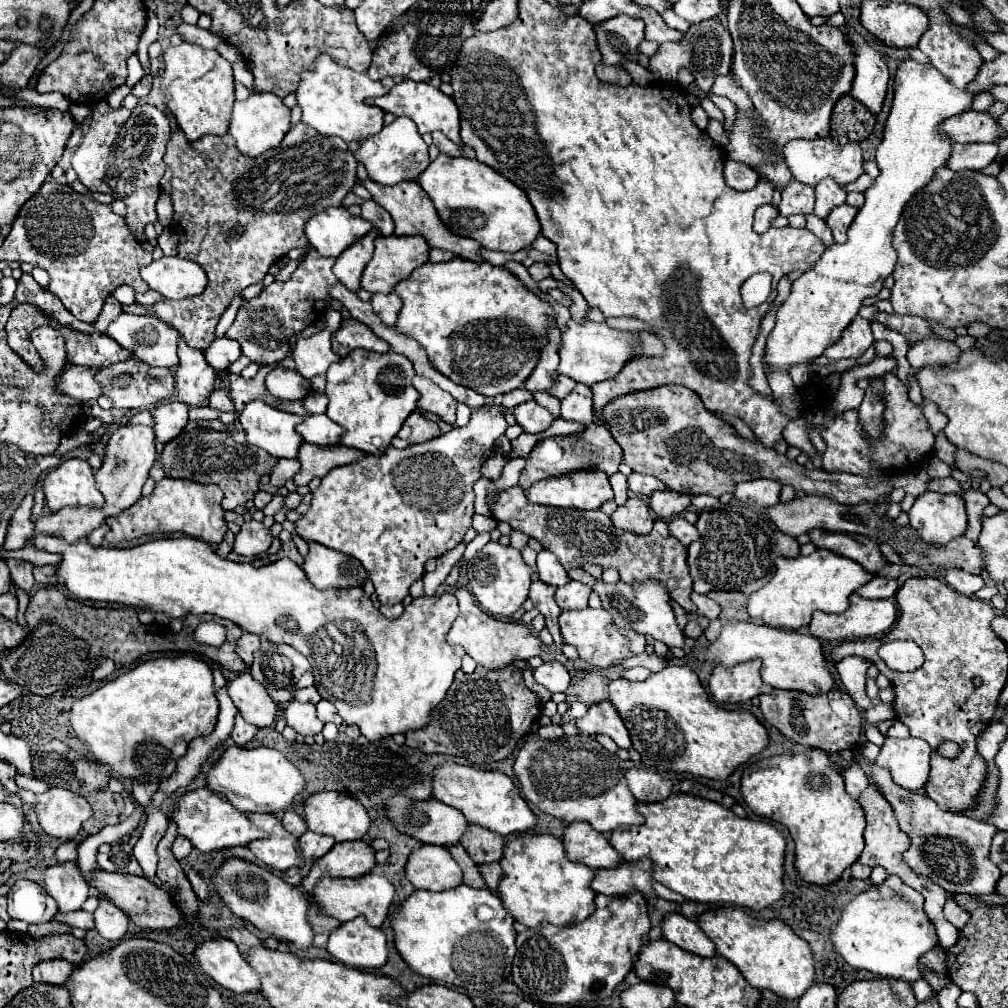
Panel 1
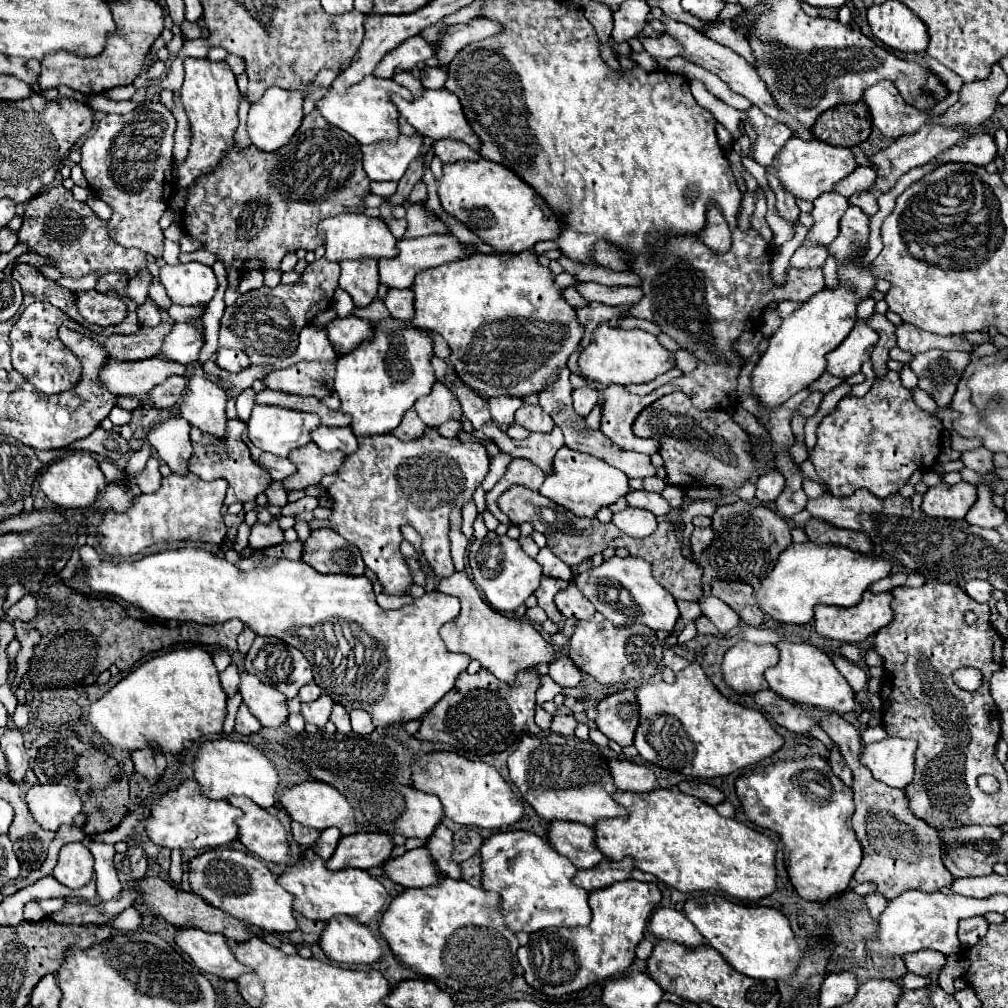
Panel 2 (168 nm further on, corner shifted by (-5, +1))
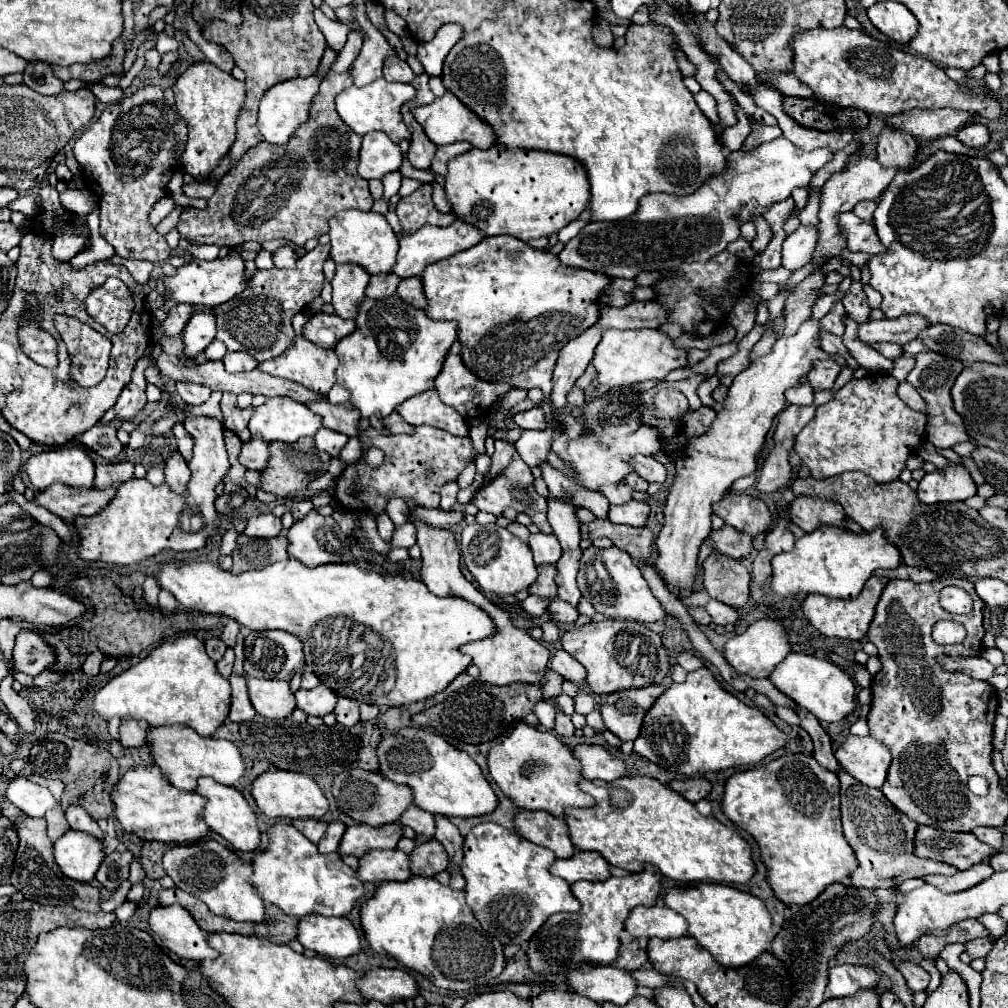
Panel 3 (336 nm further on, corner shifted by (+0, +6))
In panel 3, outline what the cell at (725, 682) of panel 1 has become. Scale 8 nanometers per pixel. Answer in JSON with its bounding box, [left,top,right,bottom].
[724,618,791,678]

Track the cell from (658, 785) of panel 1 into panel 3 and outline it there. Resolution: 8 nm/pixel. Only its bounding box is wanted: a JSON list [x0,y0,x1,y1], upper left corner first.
[572,744,628,782]

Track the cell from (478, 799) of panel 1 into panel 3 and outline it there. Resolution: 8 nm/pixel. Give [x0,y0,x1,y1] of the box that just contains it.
[378,728,498,816]

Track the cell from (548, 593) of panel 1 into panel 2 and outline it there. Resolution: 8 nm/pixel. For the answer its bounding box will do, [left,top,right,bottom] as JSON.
[535,577,569,623]

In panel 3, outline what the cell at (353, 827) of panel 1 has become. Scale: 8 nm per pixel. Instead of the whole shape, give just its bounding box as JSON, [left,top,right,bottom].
[252,770,328,820]

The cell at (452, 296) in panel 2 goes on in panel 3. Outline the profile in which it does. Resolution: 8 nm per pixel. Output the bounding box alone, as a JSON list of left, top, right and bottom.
[422,236,610,398]

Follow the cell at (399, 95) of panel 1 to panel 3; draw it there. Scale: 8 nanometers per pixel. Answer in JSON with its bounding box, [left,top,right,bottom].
[412,92,496,148]

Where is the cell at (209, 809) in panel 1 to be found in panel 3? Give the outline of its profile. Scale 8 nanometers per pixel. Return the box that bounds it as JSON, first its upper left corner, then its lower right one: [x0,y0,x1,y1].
[110,766,208,842]

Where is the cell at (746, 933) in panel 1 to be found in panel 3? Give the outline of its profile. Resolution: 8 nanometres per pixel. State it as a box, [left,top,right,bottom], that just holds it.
[662,884,774,968]

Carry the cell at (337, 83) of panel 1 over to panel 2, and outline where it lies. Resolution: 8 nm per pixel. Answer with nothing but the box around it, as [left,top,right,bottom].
[317,75,407,143]

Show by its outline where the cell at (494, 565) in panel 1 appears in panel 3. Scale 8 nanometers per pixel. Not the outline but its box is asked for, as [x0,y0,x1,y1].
[460,524,538,596]

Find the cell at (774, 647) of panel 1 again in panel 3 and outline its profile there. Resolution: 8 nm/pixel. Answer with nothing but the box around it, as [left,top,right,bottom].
[770,652,856,724]

